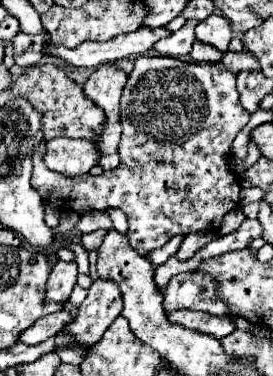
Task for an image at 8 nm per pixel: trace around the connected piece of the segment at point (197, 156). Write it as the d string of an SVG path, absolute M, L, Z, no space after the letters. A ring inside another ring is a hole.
M139 57L135 59L135 69L129 73L127 85L123 89L123 97L121 97L121 125L123 125L123 135L121 135L121 143L119 143L119 155L121 155L121 163L117 169L113 171L105 171L103 175L91 177L81 175L81 177L65 177L59 175L51 169L47 169L45 161L43 161L43 153L45 153L45 143L39 143L39 147L33 149L33 177L31 177L31 185L39 191L39 195L43 197L45 203L53 203L59 205L61 209L69 209L69 211L77 211L77 213L85 213L85 211L105 211L105 209L121 209L127 219L129 219L129 239L131 239L131 247L135 251L139 251L139 255L147 257L151 251L163 247L171 237L175 237L181 231L207 231L209 227L213 227L215 231L221 227L221 219L225 213L229 213L231 209L239 207L239 191L241 191L241 183L239 177L231 171L231 143L235 139L235 135L247 125L249 121L249 113L239 105L239 93L235 87L235 75L227 69L221 69L217 65L209 65L209 63L185 63L181 59L175 57Z

